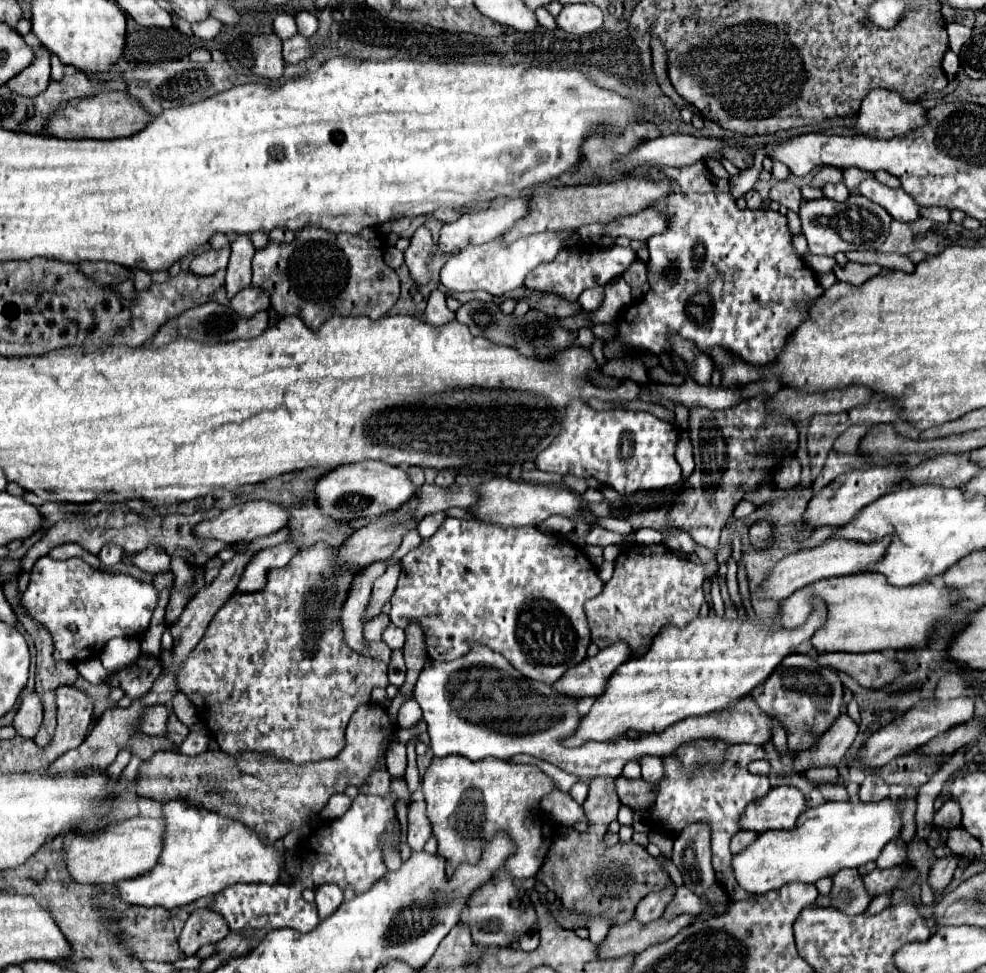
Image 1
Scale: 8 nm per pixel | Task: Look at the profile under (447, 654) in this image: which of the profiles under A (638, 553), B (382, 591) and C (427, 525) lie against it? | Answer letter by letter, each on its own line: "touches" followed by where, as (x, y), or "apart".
A: touches (586, 615)
B: touches (397, 580)
C: touches (436, 529)

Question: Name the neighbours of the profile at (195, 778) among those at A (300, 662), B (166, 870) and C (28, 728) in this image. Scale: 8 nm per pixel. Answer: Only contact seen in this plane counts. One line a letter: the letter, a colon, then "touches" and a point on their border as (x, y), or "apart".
A: touches (297, 762)
B: touches (224, 814)
C: apart

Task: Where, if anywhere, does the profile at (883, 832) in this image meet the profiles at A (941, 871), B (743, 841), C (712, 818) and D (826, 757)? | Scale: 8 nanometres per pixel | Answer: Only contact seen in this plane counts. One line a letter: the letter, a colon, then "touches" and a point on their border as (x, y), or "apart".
A: apart
B: touches (748, 845)
C: touches (736, 879)
D: apart

